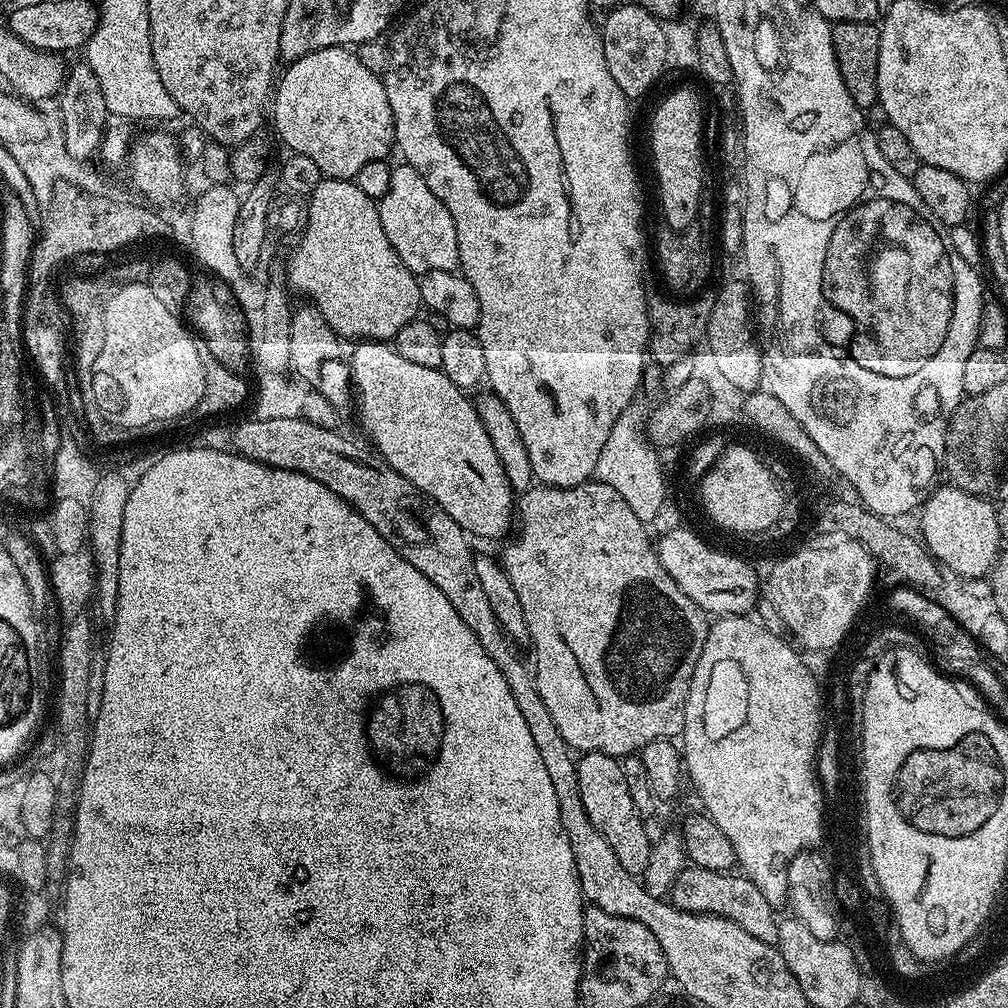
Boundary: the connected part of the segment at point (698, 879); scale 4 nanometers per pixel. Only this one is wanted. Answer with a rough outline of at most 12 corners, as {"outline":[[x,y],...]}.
{"outline":[[695,866],[670,893],[681,912],[732,920],[775,945],[777,909],[743,874]]}

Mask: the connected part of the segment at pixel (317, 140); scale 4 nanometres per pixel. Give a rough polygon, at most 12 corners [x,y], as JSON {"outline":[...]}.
{"outline":[[323,48],[279,77],[289,153],[352,180],[396,142],[384,81]]}

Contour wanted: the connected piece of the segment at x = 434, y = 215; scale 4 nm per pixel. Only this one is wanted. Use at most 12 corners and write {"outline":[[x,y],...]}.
{"outline":[[393,167],[382,230],[410,271],[459,269],[450,210]]}

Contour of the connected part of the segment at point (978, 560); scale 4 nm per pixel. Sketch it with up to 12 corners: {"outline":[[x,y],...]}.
{"outline":[[937,487],[919,509],[935,561],[965,581],[1002,551],[1000,513],[983,496]]}

